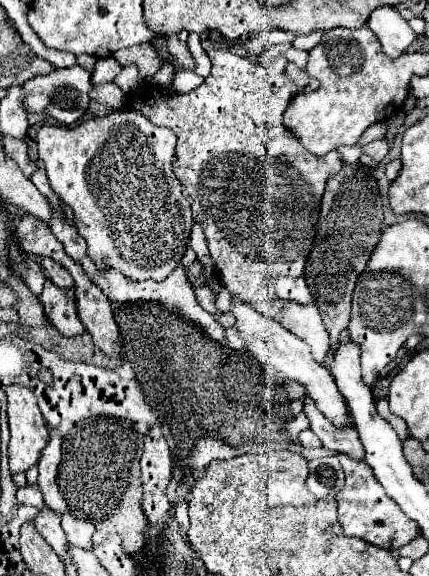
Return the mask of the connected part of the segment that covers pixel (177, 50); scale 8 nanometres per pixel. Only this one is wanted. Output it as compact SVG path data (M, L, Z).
M166 35L166 49L168 49L168 55L172 57L174 67L178 67L178 69L194 69L196 63L194 63L194 57L188 51L188 45L180 43L176 35L172 35L172 37Z

